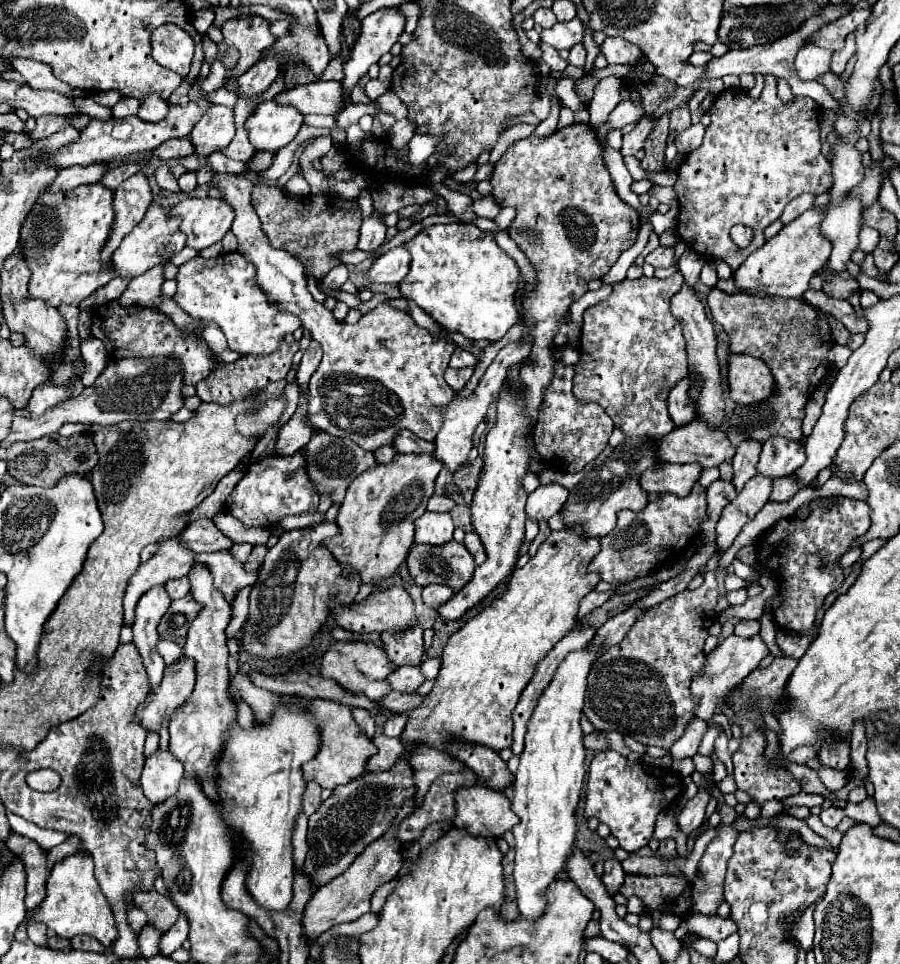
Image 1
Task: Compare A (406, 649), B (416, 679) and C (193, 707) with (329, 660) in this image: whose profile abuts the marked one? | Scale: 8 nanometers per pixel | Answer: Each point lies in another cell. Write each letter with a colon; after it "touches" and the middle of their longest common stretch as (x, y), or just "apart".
A: touches (389, 657)
B: touches (387, 678)
C: apart

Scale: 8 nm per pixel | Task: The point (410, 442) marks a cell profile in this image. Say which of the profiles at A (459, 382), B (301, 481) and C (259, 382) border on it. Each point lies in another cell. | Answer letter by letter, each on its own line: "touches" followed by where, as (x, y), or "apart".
A: apart
B: apart
C: apart

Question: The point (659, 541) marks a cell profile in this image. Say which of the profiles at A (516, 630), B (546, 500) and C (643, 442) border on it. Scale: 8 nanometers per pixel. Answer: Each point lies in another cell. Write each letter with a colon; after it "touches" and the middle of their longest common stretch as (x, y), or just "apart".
A: touches (592, 560)
B: apart
C: touches (617, 517)

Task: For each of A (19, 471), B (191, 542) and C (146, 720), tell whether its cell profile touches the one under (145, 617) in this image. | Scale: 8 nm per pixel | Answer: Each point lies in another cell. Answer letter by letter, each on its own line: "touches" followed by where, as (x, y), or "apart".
A: apart
B: apart
C: touches (161, 679)

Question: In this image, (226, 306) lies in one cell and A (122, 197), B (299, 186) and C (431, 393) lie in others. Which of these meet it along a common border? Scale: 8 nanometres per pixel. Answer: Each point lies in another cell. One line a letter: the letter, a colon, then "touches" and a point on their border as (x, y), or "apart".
A: apart
B: apart
C: touches (266, 292)

